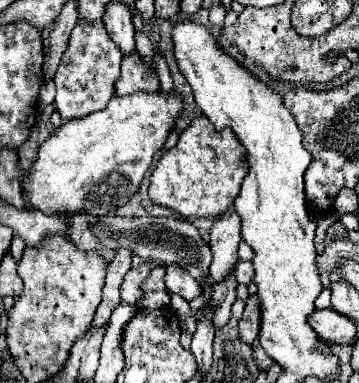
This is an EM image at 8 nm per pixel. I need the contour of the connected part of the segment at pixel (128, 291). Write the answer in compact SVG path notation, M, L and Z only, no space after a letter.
M139 264L137 268L131 268L125 274L125 280L121 284L121 300L125 304L135 306L141 298L143 298L143 290L141 290L141 282L147 278L147 272L151 270L151 264Z

